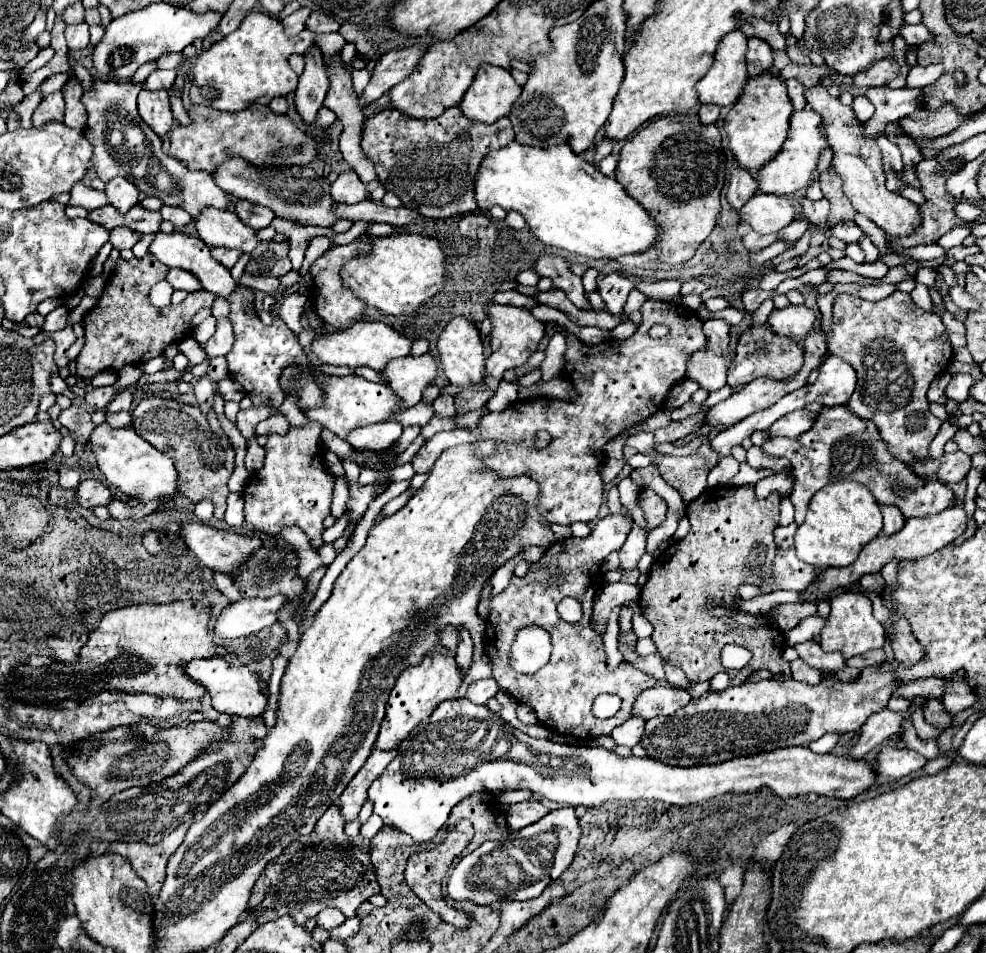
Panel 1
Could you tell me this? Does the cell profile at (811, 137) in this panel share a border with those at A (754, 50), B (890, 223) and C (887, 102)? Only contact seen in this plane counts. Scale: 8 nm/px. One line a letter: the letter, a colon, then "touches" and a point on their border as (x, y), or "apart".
A: apart
B: touches (822, 122)
C: apart

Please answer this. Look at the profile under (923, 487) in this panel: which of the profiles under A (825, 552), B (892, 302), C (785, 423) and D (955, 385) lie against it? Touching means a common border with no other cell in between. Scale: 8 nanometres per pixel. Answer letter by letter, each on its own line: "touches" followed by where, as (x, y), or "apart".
A: touches (837, 482)
B: touches (879, 435)
C: touches (799, 434)
D: apart

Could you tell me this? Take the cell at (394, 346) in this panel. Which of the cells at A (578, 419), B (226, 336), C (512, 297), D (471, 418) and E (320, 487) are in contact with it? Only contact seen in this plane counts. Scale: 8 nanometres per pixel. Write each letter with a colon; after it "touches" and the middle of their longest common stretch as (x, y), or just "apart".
A: apart
B: apart
C: apart
D: apart
E: apart

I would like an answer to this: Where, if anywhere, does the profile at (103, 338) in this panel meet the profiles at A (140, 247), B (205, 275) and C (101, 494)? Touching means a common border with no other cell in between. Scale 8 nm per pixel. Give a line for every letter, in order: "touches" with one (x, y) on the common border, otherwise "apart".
A: touches (142, 257)
B: touches (158, 260)
C: apart

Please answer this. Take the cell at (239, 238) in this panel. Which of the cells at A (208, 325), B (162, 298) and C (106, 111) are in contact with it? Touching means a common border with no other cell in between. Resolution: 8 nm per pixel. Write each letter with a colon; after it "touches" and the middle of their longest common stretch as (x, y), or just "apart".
A: apart
B: apart
C: touches (210, 207)

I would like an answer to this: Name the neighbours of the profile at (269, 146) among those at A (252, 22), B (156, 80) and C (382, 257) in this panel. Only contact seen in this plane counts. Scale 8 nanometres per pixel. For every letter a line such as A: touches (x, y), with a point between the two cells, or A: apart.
A: touches (222, 109)
B: apart
C: apart

